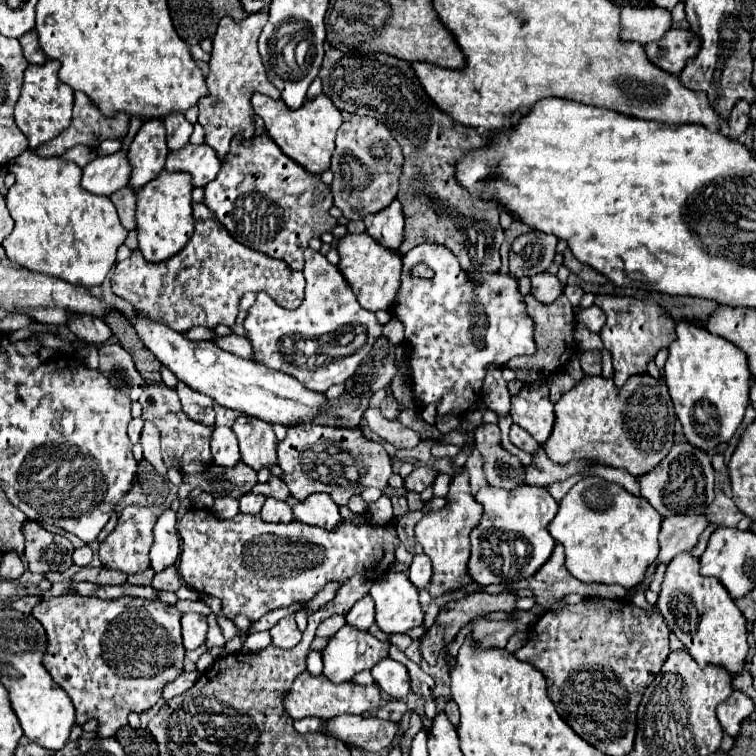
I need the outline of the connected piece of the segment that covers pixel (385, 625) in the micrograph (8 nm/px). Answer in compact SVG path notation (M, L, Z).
M384 573L370 589L376 601L376 625L388 633L408 633L408 629L422 625L424 611L418 603L418 589L406 573Z

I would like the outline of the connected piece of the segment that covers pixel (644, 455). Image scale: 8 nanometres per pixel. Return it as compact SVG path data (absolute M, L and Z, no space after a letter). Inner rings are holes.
M650 375L630 377L622 389L618 389L614 383L576 383L576 387L564 393L556 403L556 423L550 439L544 443L544 451L548 459L558 465L582 459L608 467L620 467L632 473L634 477L642 477L644 473L660 465L660 461L674 445L674 421L676 413L666 383L656 381Z

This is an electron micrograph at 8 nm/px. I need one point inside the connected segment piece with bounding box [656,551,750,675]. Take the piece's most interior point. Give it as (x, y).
(699, 612)

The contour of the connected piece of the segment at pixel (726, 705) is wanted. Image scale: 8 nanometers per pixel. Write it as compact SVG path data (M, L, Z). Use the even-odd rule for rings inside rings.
M734 691L718 709L718 721L724 729L724 733L728 733L730 737L736 737L736 733L740 731L740 723L750 717L750 713L754 711L754 703L750 697L746 697L740 691Z

